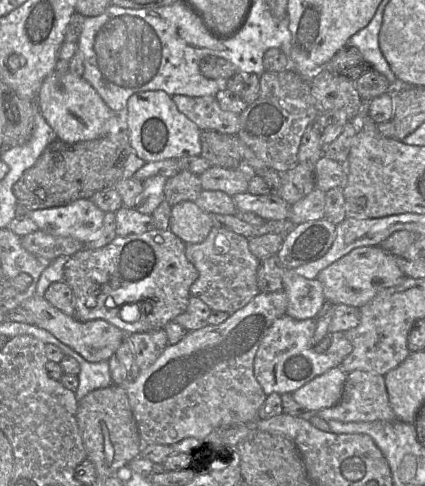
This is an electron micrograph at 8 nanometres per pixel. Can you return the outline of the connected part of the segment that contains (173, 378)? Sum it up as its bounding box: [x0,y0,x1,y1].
[121,290,288,445]

